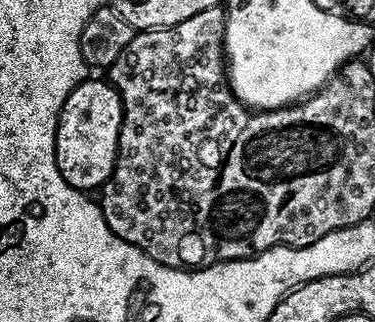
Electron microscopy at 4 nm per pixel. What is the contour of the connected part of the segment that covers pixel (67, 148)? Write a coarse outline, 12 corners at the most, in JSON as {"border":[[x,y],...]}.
{"border":[[80,82],[56,127],[56,167],[101,190],[118,158],[122,100]]}

